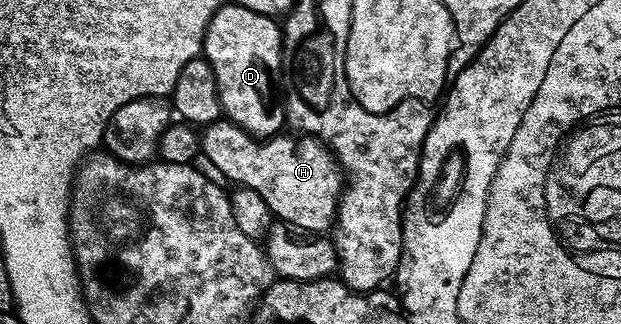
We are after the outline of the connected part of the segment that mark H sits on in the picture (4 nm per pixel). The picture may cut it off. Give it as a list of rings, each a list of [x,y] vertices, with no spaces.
[[[226,117],[205,126],[199,138],[203,158],[208,158],[209,165],[217,171],[215,174],[225,175],[236,187],[254,189],[277,220],[313,233],[324,233],[335,224],[340,193],[346,183],[335,155],[320,139],[303,133],[281,133],[258,139]]]

